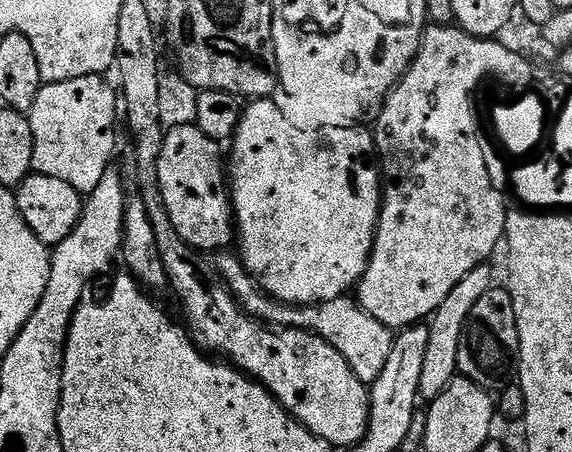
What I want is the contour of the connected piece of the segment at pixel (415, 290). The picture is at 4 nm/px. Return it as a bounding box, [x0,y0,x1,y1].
[358,24,524,331]

